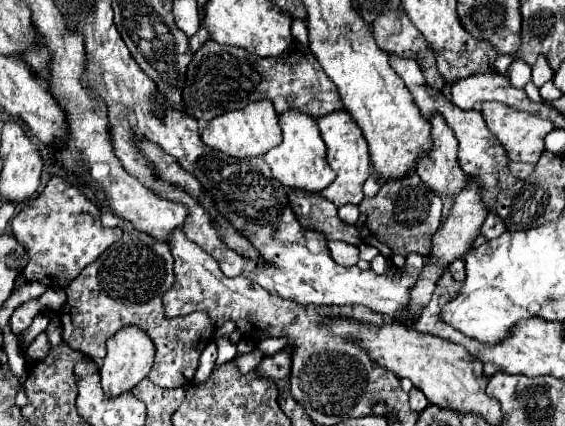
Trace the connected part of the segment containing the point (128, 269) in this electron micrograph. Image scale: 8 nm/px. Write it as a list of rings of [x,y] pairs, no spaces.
[[[95,193],[95,199],[101,205],[103,225],[121,227],[125,235],[115,243],[115,247],[105,249],[93,265],[87,265],[79,277],[67,287],[67,305],[59,311],[63,341],[73,349],[93,357],[97,363],[105,353],[105,341],[117,333],[117,329],[125,325],[137,325],[145,329],[155,347],[155,365],[149,373],[149,379],[161,387],[185,387],[197,367],[203,349],[213,341],[215,327],[209,321],[207,313],[193,313],[189,317],[169,319],[163,313],[163,295],[173,285],[173,255],[169,247],[155,237],[141,233],[129,225],[123,217],[117,217],[105,205],[105,193]]]

